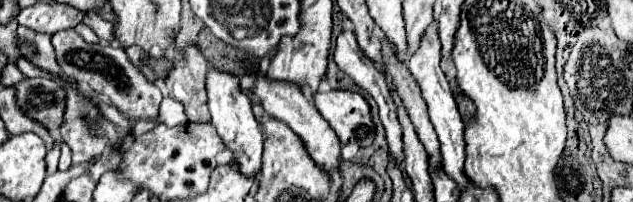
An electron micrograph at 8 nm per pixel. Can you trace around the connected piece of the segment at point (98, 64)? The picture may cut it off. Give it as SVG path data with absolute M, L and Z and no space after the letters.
M66 29L66 31L52 35L52 45L56 49L56 59L68 77L74 77L78 83L90 85L98 93L106 93L112 105L124 115L128 115L130 119L132 117L152 119L158 115L158 107L162 99L160 89L148 79L144 79L140 69L128 61L124 49L112 47L112 45L104 47L100 43L90 45L74 29Z

